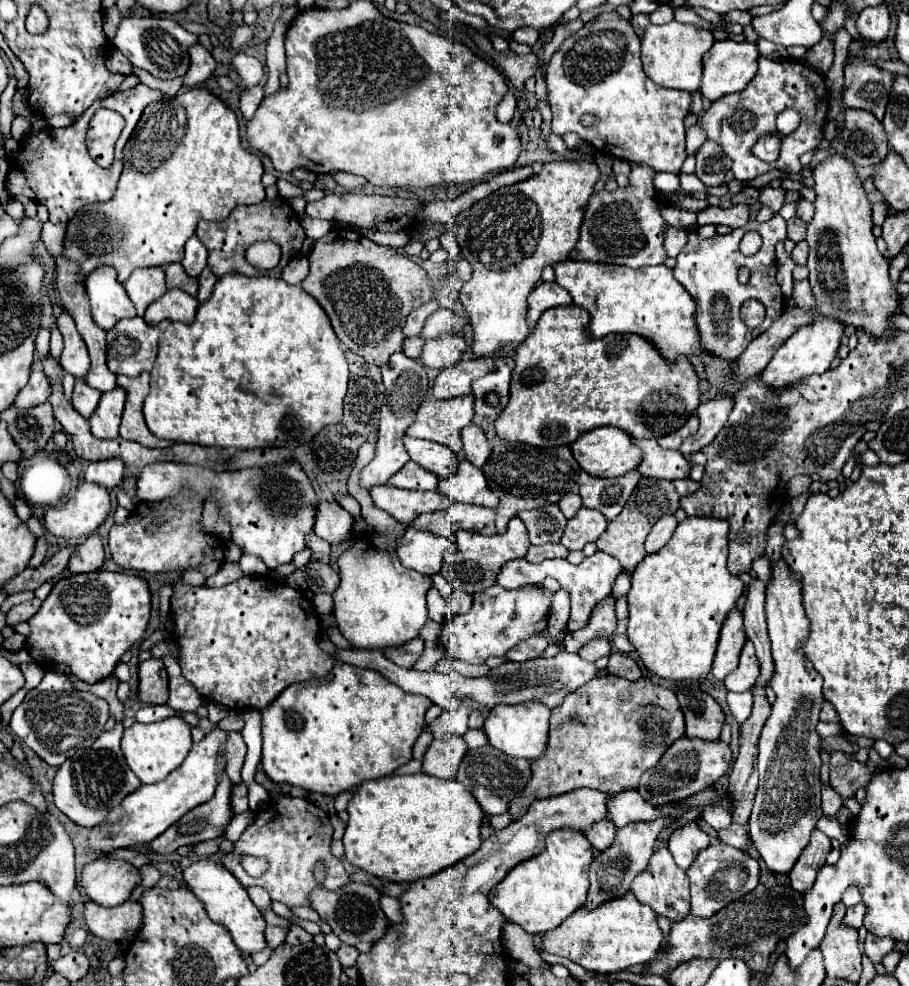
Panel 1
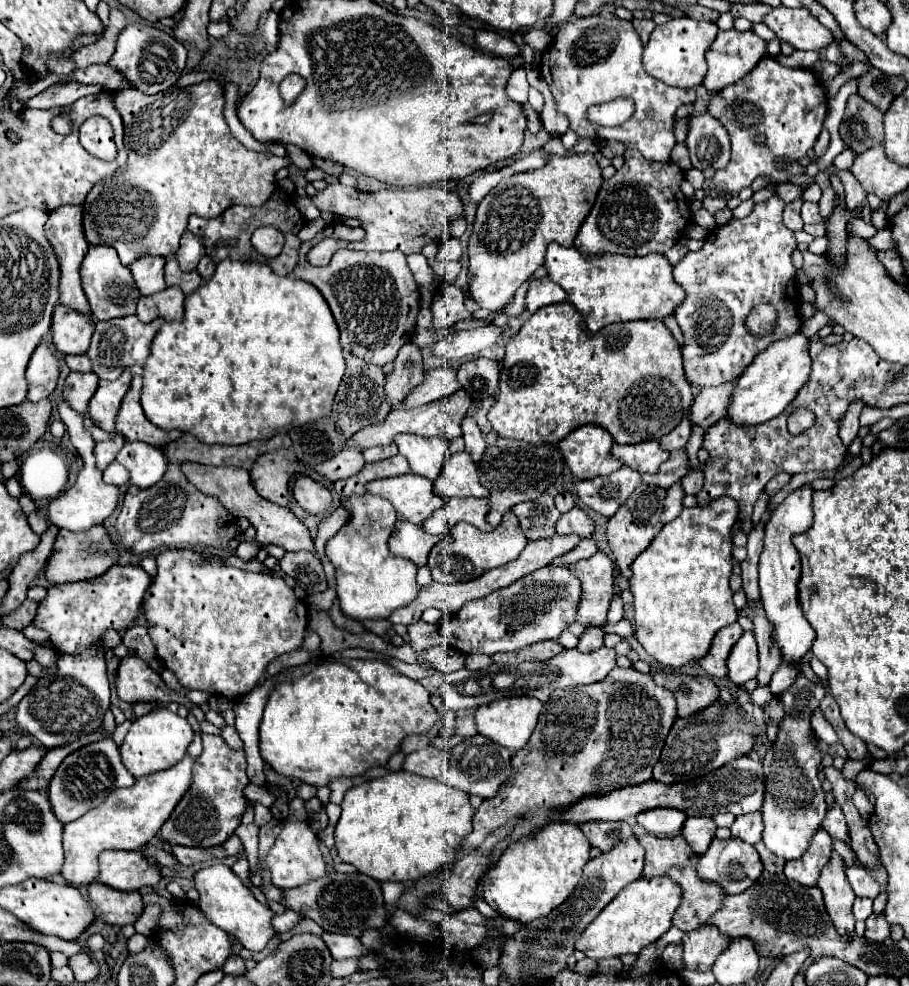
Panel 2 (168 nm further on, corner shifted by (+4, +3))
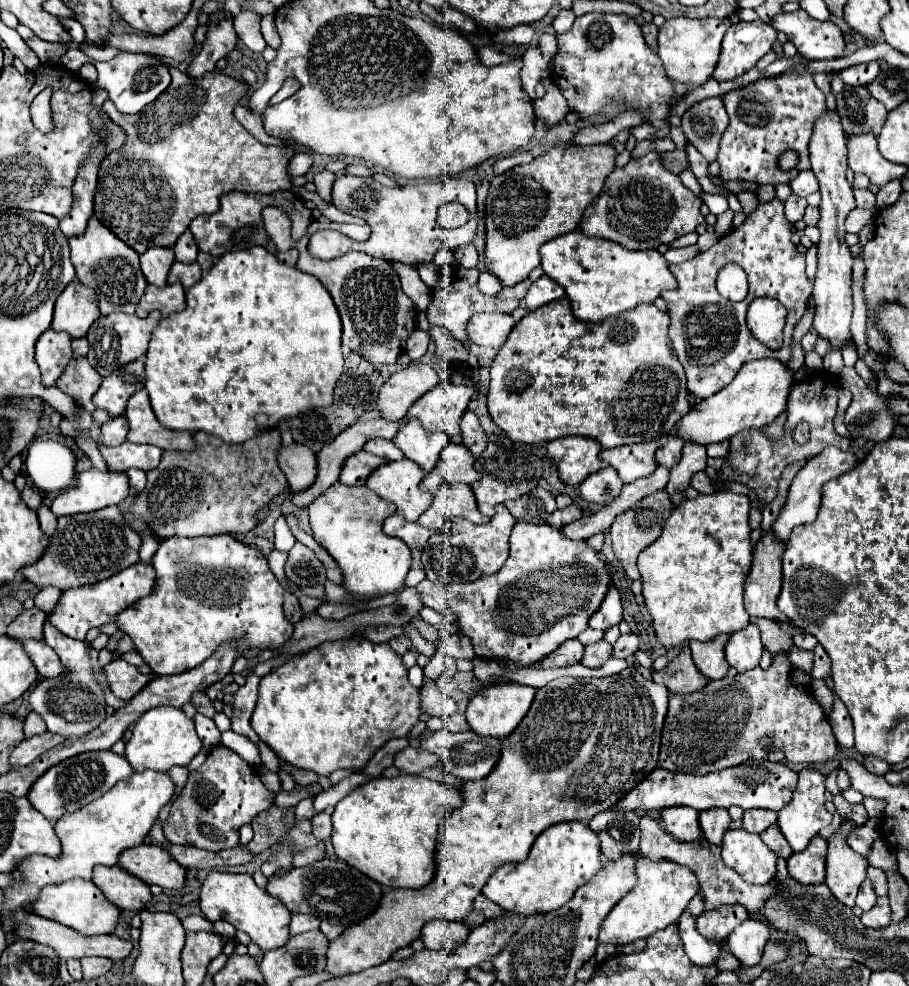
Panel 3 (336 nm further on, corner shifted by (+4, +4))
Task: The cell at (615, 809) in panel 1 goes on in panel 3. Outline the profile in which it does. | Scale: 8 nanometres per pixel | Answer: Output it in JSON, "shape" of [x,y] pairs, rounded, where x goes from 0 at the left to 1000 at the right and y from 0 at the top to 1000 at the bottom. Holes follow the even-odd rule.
{"shape":[[[743,817],[732,819],[729,824],[725,824],[725,830],[732,838],[732,842],[751,854],[760,854],[760,852],[773,852],[771,844],[769,844],[769,832],[767,832],[767,824],[757,817]]]}

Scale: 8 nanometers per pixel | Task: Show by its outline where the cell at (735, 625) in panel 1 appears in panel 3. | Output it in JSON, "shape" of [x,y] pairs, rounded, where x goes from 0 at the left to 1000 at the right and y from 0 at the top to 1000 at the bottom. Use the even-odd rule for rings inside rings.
{"shape":[[[791,643],[791,645],[787,645],[787,649],[778,649],[778,653],[769,653],[765,649],[758,653],[765,675],[782,690],[795,688],[802,680],[802,673],[798,669],[800,649],[802,649],[800,643]]]}

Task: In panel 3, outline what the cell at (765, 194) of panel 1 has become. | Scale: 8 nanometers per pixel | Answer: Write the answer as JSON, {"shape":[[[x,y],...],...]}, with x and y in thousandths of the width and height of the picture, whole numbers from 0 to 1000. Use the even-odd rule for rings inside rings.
{"shape":[[[883,172],[875,178],[875,183],[870,185],[870,193],[875,199],[890,199],[892,195],[901,193],[901,187],[897,183],[897,176],[892,172]]]}

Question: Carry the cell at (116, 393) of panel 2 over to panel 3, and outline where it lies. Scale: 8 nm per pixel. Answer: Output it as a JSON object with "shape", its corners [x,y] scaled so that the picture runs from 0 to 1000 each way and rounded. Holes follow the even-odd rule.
{"shape":[[[149,365],[146,369],[138,369],[122,381],[113,383],[113,389],[102,402],[102,410],[107,414],[118,416],[122,424],[135,422],[142,402],[155,396],[157,391],[160,391],[160,373],[155,365]]]}

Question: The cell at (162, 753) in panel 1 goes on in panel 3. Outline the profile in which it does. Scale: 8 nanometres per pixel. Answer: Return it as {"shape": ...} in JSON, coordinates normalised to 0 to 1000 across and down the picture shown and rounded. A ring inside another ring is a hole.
{"shape":[[[175,716],[171,720],[160,722],[149,732],[146,746],[138,759],[138,769],[149,783],[157,783],[162,779],[186,783],[188,777],[206,777],[217,767],[219,761],[221,761],[221,751],[215,742],[212,730],[208,730],[197,718]]]}

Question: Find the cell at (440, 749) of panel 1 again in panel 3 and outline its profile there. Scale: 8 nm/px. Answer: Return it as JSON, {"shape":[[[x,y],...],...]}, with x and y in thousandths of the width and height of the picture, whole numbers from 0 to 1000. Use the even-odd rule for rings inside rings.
{"shape":[[[446,759],[435,767],[435,777],[443,785],[463,785],[470,779],[479,779],[483,775],[483,767],[463,761],[463,759]]]}

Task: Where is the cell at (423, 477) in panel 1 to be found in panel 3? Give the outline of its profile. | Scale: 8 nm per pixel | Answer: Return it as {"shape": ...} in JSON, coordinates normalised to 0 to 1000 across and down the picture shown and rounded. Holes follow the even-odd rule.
{"shape":[[[402,456],[393,458],[391,462],[382,465],[382,471],[377,473],[373,489],[380,493],[399,493],[402,487],[408,483],[408,479],[413,479],[421,471],[426,471],[426,467],[419,467],[413,460],[406,460]]]}

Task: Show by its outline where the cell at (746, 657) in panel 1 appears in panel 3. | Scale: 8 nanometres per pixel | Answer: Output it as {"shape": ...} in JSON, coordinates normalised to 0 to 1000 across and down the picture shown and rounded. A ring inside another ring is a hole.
{"shape":[[[824,633],[815,637],[813,641],[804,643],[798,655],[798,667],[802,675],[809,677],[811,682],[833,677],[837,663],[839,663],[839,655],[835,647],[835,637],[831,633]]]}

